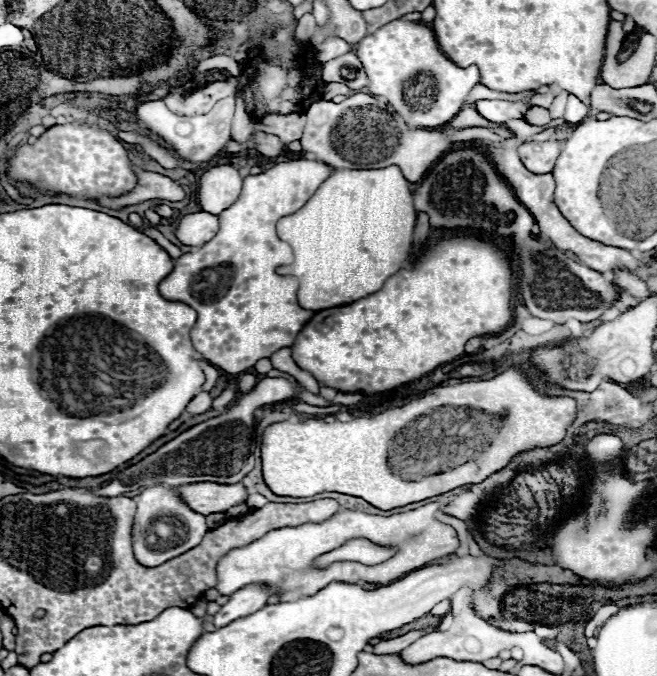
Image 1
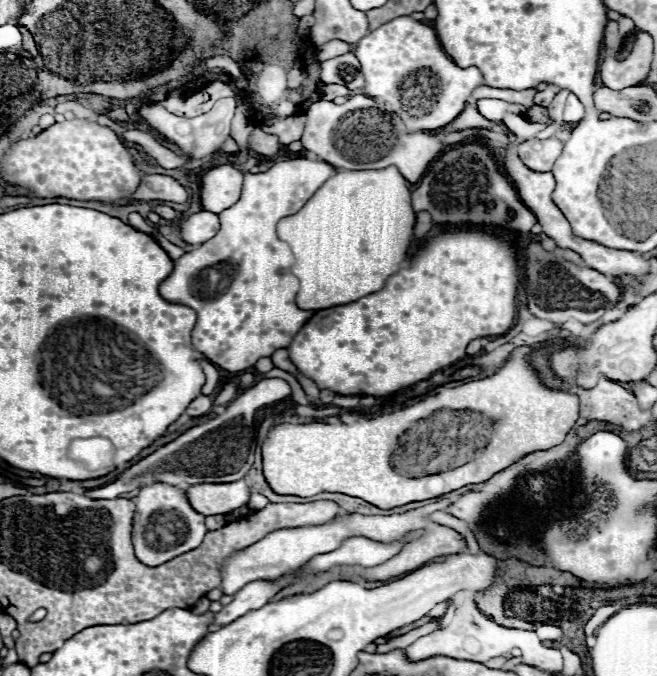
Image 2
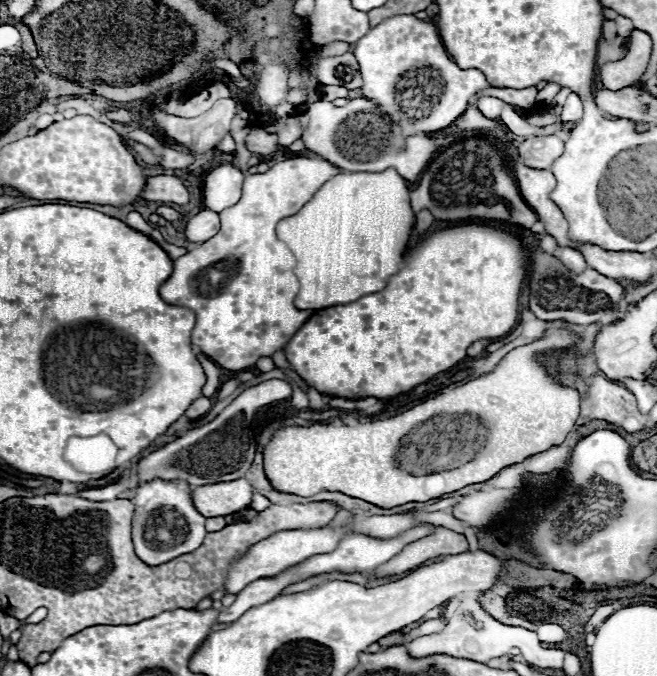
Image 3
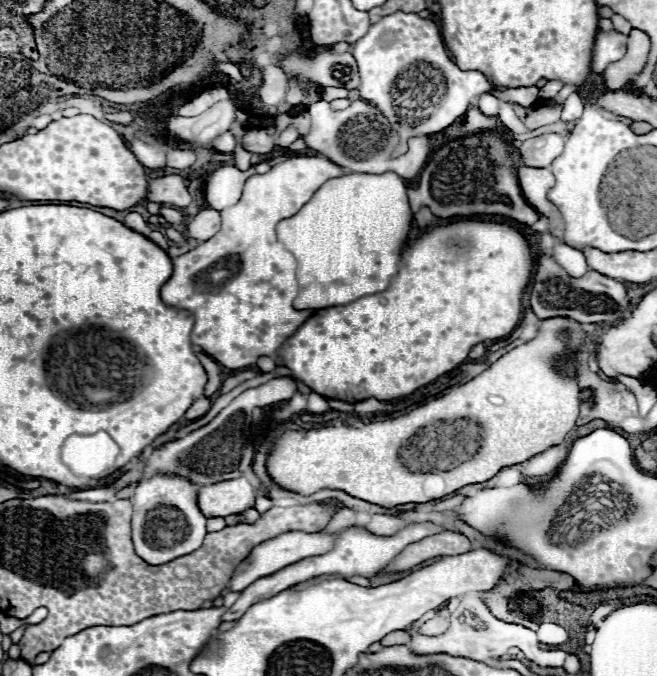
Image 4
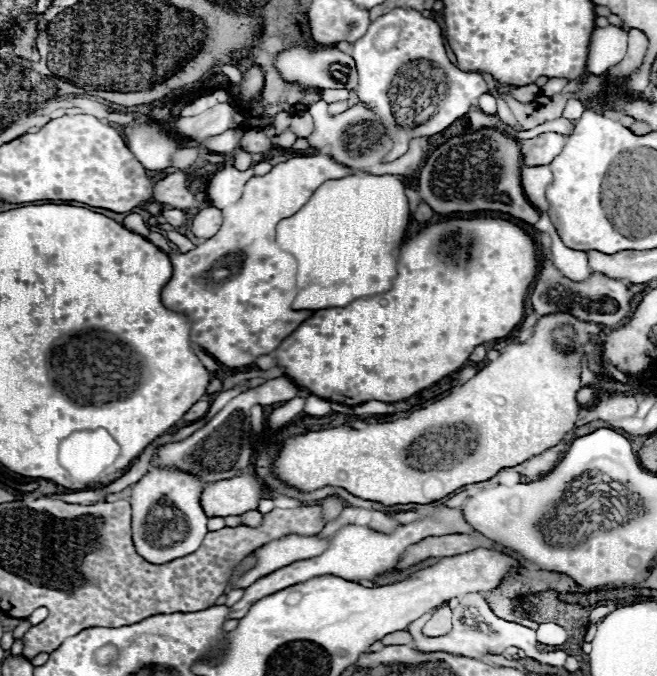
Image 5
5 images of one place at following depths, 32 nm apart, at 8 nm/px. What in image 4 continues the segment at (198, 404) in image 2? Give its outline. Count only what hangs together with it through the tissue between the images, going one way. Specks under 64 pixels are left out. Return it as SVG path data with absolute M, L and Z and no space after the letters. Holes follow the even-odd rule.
M202 396L202 398L198 398L198 400L196 400L188 410L186 410L186 414L184 414L184 416L186 416L188 420L196 420L196 418L204 416L204 414L210 410L210 406L212 406L212 400Z

